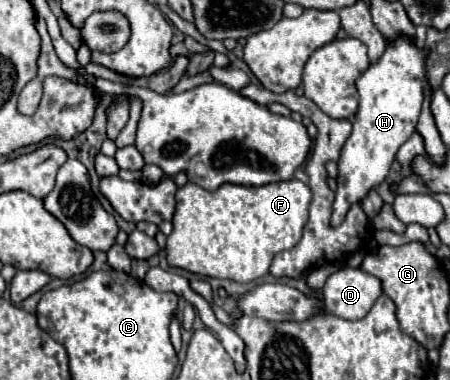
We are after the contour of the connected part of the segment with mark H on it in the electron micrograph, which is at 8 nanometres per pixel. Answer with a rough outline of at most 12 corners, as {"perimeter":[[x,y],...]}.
{"perimeter":[[389,43],[357,79],[331,215],[387,179],[415,133],[427,53]]}

